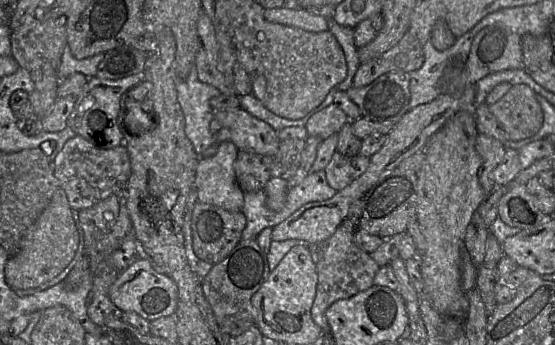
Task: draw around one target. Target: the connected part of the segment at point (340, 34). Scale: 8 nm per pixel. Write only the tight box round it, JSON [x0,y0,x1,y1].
[328,18,360,91]

